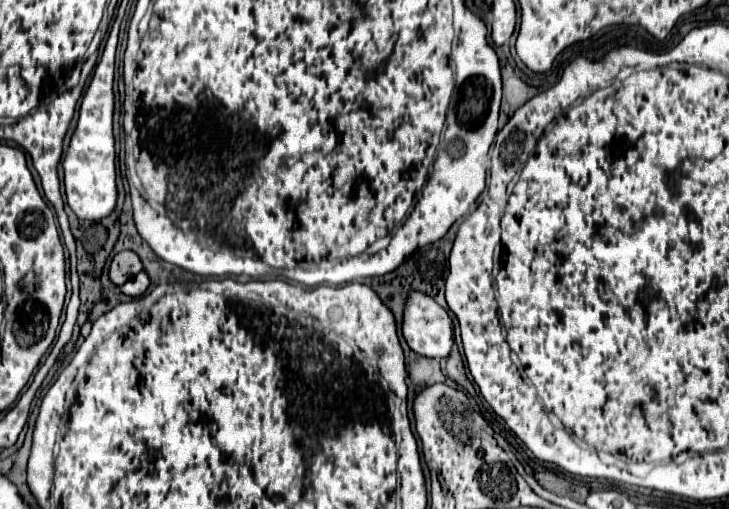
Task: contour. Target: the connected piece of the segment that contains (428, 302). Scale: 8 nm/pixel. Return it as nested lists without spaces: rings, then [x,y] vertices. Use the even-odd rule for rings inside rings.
[[[423,292],[409,294],[409,300],[405,306],[405,316],[403,316],[403,336],[413,352],[427,356],[427,358],[437,358],[437,360],[447,358],[455,344],[453,320],[449,318],[447,310],[443,310],[431,296],[427,296]]]

